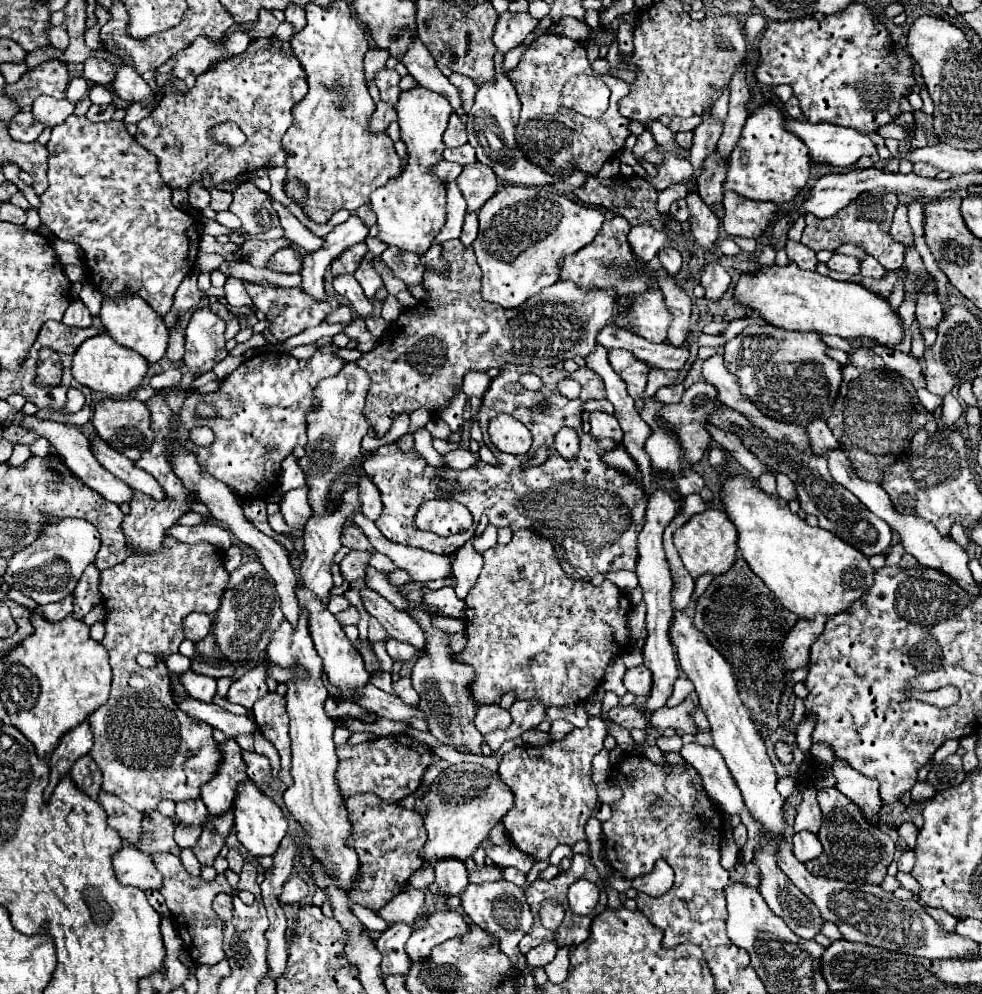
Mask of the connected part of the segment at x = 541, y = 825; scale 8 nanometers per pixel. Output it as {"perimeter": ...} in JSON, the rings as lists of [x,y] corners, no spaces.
{"perimeter":[[[589,717],[583,729],[571,729],[561,741],[541,747],[517,747],[503,755],[499,775],[515,793],[513,809],[503,817],[511,843],[533,859],[547,861],[557,845],[575,845],[585,839],[585,823],[597,805],[591,781],[591,759],[603,749],[607,729],[601,717]]]}

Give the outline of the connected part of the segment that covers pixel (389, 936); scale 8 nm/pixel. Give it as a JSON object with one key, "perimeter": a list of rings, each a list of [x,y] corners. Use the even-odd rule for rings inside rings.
{"perimeter":[[[393,923],[385,933],[381,933],[377,941],[377,949],[383,955],[381,971],[385,975],[405,975],[411,967],[407,953],[405,953],[405,943],[409,935],[413,933],[413,927],[405,923]]]}

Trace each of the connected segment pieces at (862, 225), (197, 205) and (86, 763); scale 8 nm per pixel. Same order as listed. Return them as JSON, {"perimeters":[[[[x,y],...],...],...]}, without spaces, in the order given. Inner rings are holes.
{"perimeters":[[[[863,195],[863,199],[853,201],[849,207],[841,209],[831,219],[823,221],[805,221],[805,231],[801,237],[801,243],[807,245],[813,251],[835,251],[843,243],[853,243],[863,247],[871,257],[875,257],[887,271],[897,271],[903,265],[905,247],[891,239],[889,227],[893,221],[893,211],[899,205],[895,195]]],[[[191,185],[191,189],[189,189],[189,203],[191,203],[193,209],[203,211],[209,205],[209,201],[211,201],[211,197],[209,197],[209,191],[205,187]]],[[[89,755],[77,759],[77,763],[71,767],[69,777],[85,795],[97,801],[97,793],[101,791],[101,771]]]]}

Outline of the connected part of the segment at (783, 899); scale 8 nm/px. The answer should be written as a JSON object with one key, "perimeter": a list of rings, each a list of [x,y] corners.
{"perimeter":[[[773,841],[767,843],[767,845],[755,855],[753,863],[755,863],[755,865],[759,867],[759,871],[761,871],[761,885],[759,885],[759,889],[761,889],[761,895],[763,895],[765,903],[769,905],[769,909],[771,909],[777,917],[781,917],[781,919],[787,923],[787,927],[789,927],[795,935],[799,935],[801,939],[813,939],[813,937],[821,931],[825,919],[823,919],[821,913],[817,911],[815,903],[813,903],[809,897],[805,897],[803,891],[799,891],[793,883],[789,883],[789,877],[787,877],[785,873],[781,873],[781,869],[777,867],[777,857],[775,857],[775,845],[773,845]]]}

